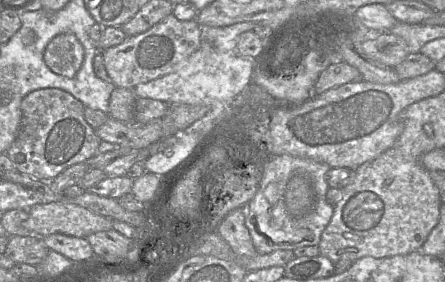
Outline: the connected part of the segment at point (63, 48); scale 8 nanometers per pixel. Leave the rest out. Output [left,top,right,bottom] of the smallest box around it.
[44,33,84,78]

